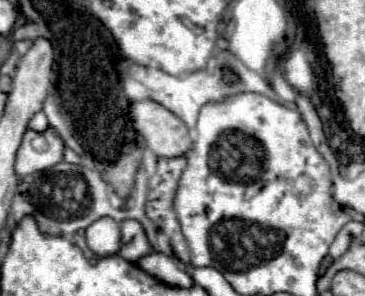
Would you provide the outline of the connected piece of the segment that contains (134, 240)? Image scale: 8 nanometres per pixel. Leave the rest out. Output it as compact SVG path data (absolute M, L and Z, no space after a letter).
M124 220L120 224L120 234L122 234L122 248L120 248L120 256L128 262L136 262L138 258L142 258L144 254L150 252L150 244L146 240L144 228L140 226L140 222L136 220Z

